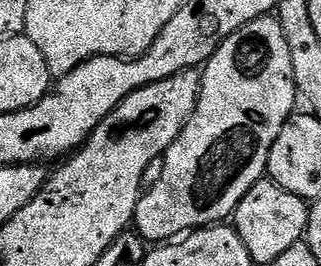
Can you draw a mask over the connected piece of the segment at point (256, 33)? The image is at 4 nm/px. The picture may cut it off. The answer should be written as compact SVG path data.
M277 18L257 19L232 33L232 37L228 37L220 49L212 53L200 74L202 88L196 109L176 141L172 141L162 156L162 172L158 180L149 184L148 190L136 205L133 230L150 245L165 244L200 227L225 224L240 205L244 193L248 193L248 189L252 189L252 185L256 185L267 174L266 166L272 145L276 145L280 129L284 129L296 111L292 53L288 53L288 41L284 41L284 29L280 29Z

